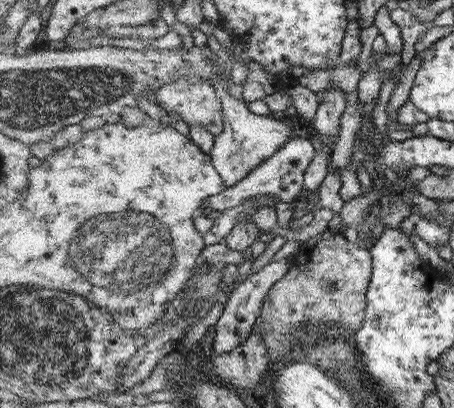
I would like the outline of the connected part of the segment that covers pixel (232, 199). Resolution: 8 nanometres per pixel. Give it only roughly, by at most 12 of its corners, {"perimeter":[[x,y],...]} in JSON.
{"perimeter":[[290,139],[233,187],[209,197],[217,215],[245,200],[293,204],[315,147]]}

